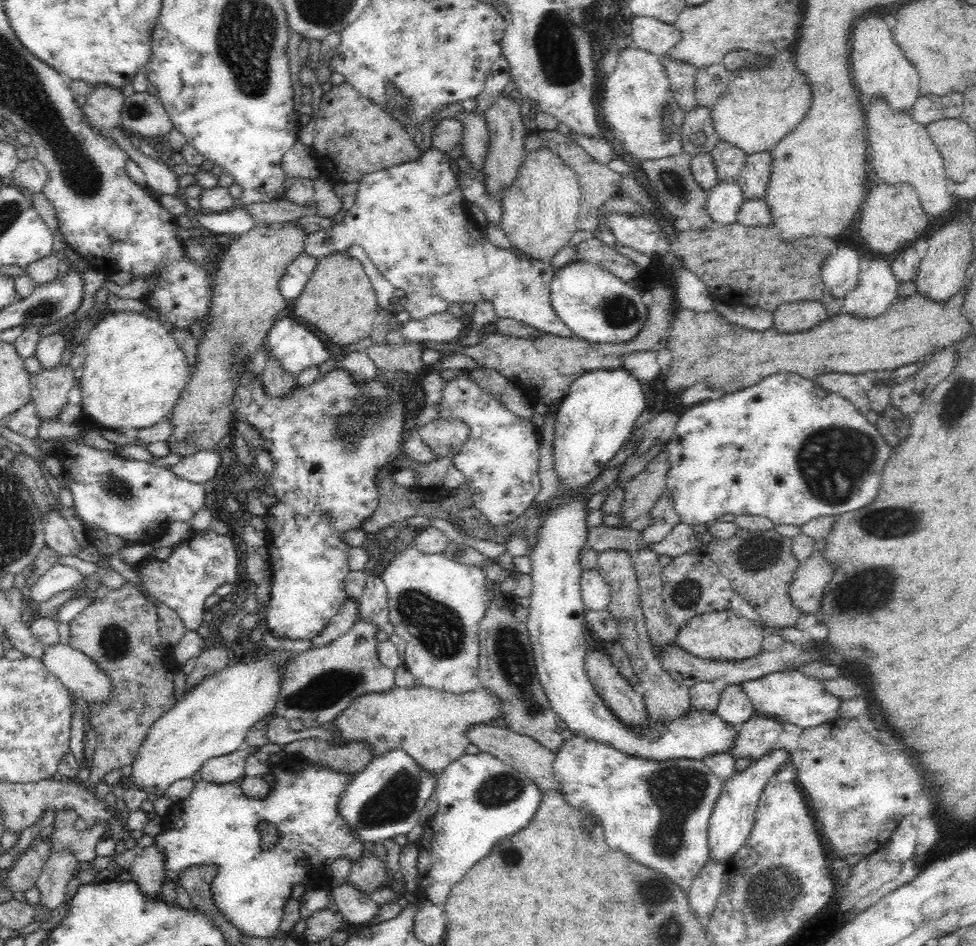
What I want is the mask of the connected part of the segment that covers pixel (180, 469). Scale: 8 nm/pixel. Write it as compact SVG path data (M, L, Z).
M219 449L198 451L182 457L180 462L173 464L169 469L180 479L195 484L204 484L218 474L217 470L220 468L222 455Z

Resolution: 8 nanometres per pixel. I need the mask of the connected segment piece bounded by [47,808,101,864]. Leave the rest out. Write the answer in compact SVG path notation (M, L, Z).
M58 810L55 812L54 832L48 835L50 839L50 853L62 849L70 849L74 851L74 855L81 864L89 863L96 858L96 844L101 836L92 830L76 830L74 829L75 821L79 819L79 815L74 810Z

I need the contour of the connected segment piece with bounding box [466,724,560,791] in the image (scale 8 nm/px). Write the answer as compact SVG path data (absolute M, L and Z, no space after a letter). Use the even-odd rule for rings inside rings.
M474 724L474 726L468 728L466 734L471 739L471 744L478 747L480 752L492 754L500 761L508 763L508 766L511 766L514 770L526 773L528 778L536 783L536 786L541 791L550 789L560 791L560 783L556 781L552 770L552 762L556 758L556 753L542 746L542 744L533 740L530 736L523 736L523 734L512 729L486 724Z

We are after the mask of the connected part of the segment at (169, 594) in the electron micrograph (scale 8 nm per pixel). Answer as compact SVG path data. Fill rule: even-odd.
M208 528L177 544L167 560L151 557L141 562L135 571L149 594L169 606L183 622L186 630L197 632L204 612L208 609L204 605L206 598L214 594L218 586L234 583L238 578L238 562L233 533L218 534Z

